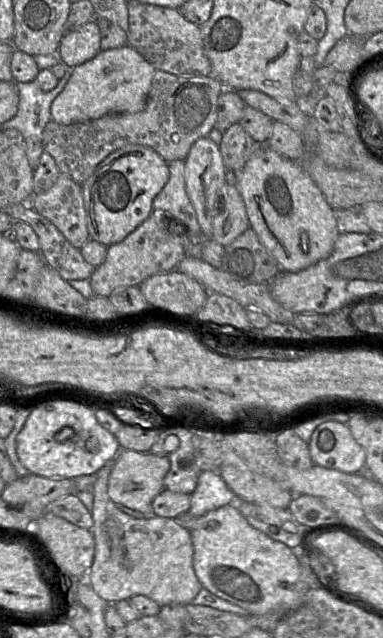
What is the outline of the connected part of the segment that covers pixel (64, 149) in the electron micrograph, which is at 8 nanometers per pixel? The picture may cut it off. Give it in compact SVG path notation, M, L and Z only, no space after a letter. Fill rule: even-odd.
M155 70L144 109L134 114L106 114L98 119L63 125L50 120L42 134L44 151L55 160L60 173L82 185L98 164L112 152L130 144L153 149L166 162L185 160L191 146L199 138L207 137L217 120L217 101L224 90L223 84L214 76L185 77Z

